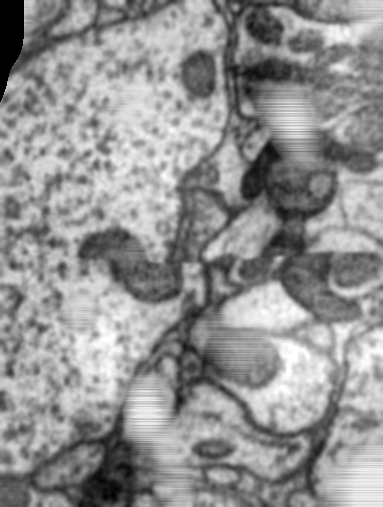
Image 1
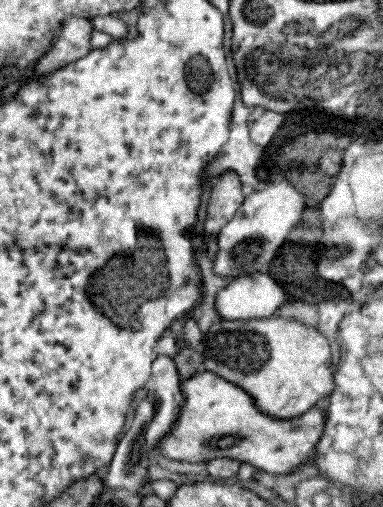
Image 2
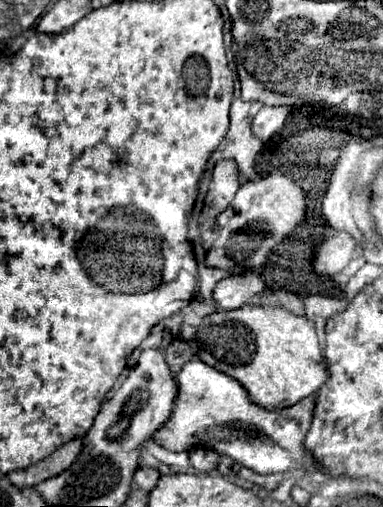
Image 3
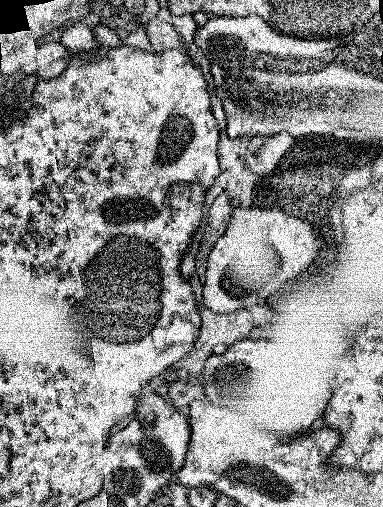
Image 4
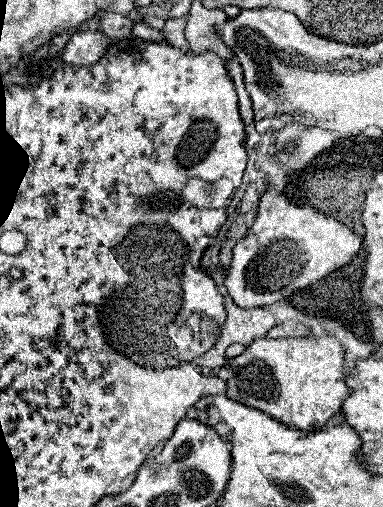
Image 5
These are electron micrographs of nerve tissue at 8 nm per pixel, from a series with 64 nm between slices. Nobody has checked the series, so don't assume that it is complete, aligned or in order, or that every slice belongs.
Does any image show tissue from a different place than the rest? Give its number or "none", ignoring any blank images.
none

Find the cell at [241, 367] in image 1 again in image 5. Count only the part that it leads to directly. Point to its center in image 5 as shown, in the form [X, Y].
[301, 382]

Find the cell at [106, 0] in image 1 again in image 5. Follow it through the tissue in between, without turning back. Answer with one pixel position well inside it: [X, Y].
[142, 32]

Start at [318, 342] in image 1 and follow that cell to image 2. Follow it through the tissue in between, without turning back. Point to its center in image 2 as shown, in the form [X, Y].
[305, 313]

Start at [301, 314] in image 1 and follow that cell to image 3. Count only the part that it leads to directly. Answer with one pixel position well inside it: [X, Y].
[234, 292]

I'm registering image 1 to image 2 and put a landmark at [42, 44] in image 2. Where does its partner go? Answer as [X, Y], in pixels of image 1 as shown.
[49, 13]

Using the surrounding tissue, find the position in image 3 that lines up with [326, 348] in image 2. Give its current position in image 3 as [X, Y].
[313, 346]

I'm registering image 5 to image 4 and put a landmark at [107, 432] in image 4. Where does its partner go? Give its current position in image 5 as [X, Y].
[142, 455]

